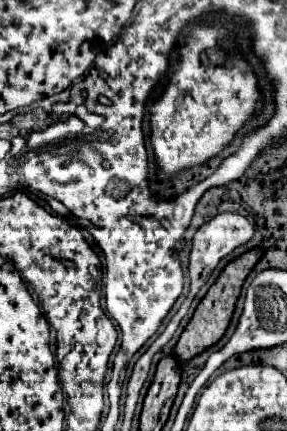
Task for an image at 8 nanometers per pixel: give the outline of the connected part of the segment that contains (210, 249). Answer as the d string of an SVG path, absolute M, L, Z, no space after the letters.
M233 212L217 214L209 222L199 226L195 236L193 236L193 248L191 248L191 254L189 254L189 278L191 278L189 296L193 298L197 294L197 290L205 284L205 280L209 278L209 274L215 270L215 266L219 264L219 260L223 256L233 252L237 246L245 244L251 236L253 236L253 224L245 216L233 214Z

